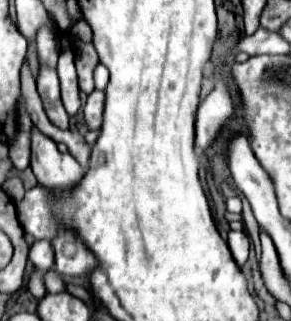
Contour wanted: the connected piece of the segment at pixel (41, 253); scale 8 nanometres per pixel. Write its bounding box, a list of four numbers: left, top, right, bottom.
[29,241,53,273]

